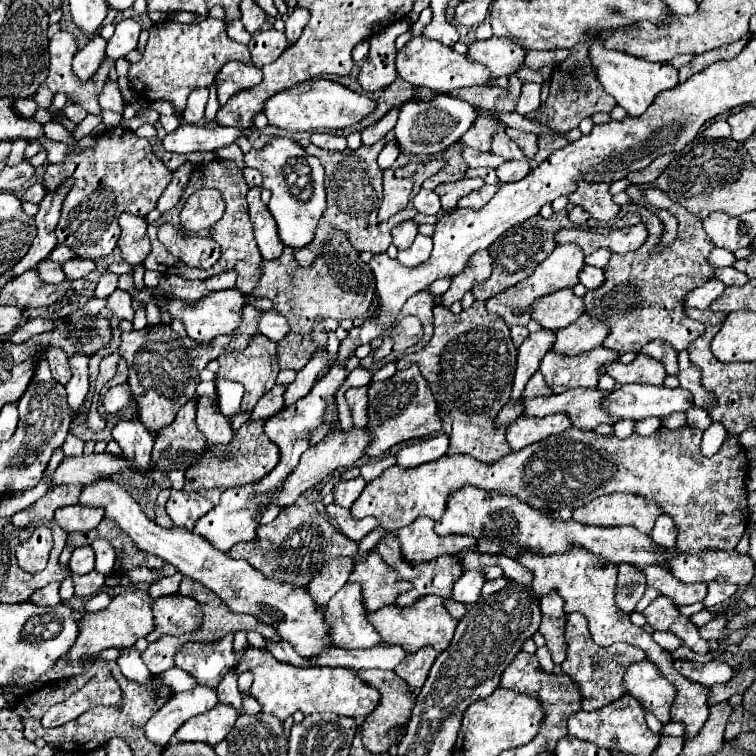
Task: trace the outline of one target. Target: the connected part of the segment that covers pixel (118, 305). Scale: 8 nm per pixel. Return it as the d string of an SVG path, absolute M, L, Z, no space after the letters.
M116 289L108 298L107 305L121 320L132 321L134 310L132 308L132 297L121 289Z

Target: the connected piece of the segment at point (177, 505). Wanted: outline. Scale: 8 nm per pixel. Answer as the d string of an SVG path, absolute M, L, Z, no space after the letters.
M171 491L171 497L167 501L167 515L177 527L185 527L187 531L193 529L195 521L203 515L207 515L213 509L213 503L199 493L189 491Z

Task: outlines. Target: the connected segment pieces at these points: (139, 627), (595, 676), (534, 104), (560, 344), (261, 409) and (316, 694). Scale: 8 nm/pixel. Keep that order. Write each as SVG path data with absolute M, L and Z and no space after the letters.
M127 589L121 595L113 597L113 601L109 603L107 609L103 609L99 613L85 613L85 617L79 623L79 637L77 637L75 645L69 649L69 661L77 661L81 657L95 655L109 647L113 647L113 649L133 647L137 639L147 637L155 627L151 605L153 605L153 599L149 597L147 591Z
M572 613L567 616L567 625L565 638L569 643L567 649L567 659L561 665L561 669L573 677L573 681L577 683L581 695L583 695L583 709L585 711L595 711L605 707L607 703L613 703L615 699L625 695L625 671L629 665L643 661L645 659L645 651L641 651L639 647L633 645L611 645L611 647L599 647L587 629L585 617L579 613Z
M537 83L523 85L523 91L521 91L521 97L519 97L519 103L517 103L515 111L519 115L527 115L527 113L539 109L539 105L541 105L539 93L541 93L541 85L537 85Z
M585 313L569 327L557 331L557 341L553 345L553 351L561 355L579 355L603 345L607 335L609 335L609 325Z
M275 385L253 408L250 419L267 418L284 407L283 394L288 385Z
M249 647L243 655L243 663L237 667L237 675L243 671L251 671L255 681L251 687L253 697L261 703L263 713L271 713L285 721L295 711L303 711L303 715L311 713L335 713L353 717L359 721L369 715L379 703L379 691L369 687L365 681L359 679L355 669L341 669L341 667L295 667L289 663L277 661L269 651Z

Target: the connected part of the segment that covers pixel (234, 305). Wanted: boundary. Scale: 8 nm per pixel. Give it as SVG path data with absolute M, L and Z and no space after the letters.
M225 289L225 291L215 291L201 299L201 303L189 307L187 303L181 301L167 301L169 303L169 313L173 319L181 319L187 327L187 335L197 341L197 343L209 343L217 335L229 335L241 325L243 317L243 307L245 307L245 297L237 289Z

